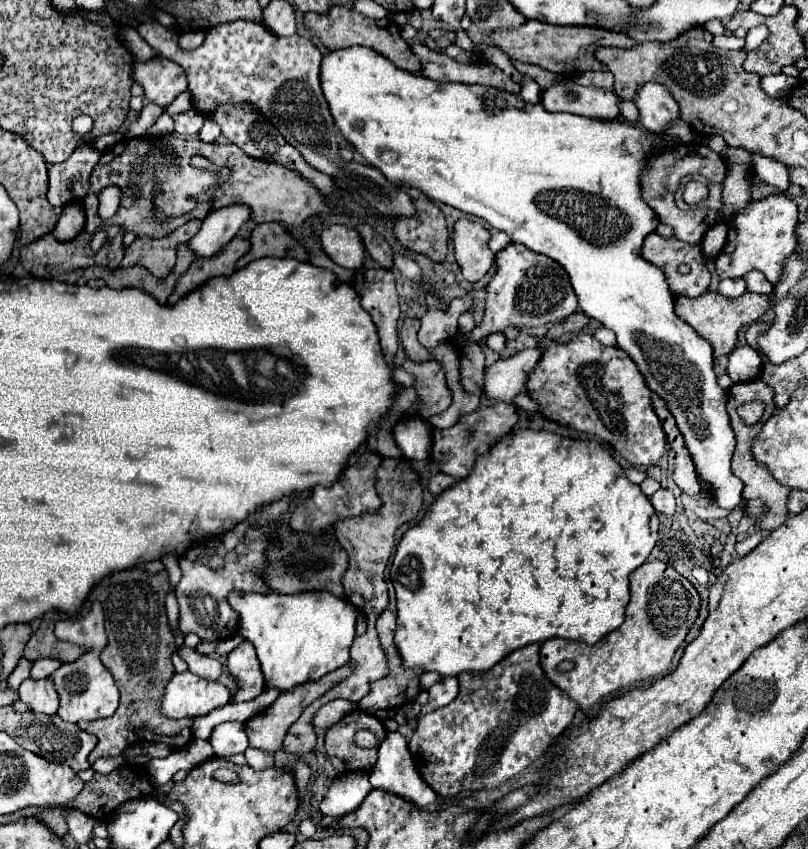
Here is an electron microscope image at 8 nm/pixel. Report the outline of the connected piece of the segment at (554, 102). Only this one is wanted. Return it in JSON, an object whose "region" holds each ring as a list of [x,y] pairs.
{"region":[[[574,81],[552,85],[542,93],[542,105],[548,111],[566,111],[582,117],[592,117],[592,119],[616,119],[620,115],[616,103],[618,103],[618,95],[614,91],[600,89],[600,87],[584,87]]]}

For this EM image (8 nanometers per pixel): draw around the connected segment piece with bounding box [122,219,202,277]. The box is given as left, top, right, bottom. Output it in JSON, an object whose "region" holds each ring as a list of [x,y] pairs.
{"region":[[[190,219],[170,235],[162,239],[150,239],[150,237],[138,237],[128,249],[122,259],[122,267],[132,267],[132,265],[144,265],[148,271],[152,271],[156,277],[166,277],[174,263],[176,263],[176,247],[178,243],[190,241],[198,229],[200,229],[198,219]]]}

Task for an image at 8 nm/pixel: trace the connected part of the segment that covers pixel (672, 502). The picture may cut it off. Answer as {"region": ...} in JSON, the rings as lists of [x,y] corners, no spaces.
{"region":[[[658,489],[652,497],[650,503],[654,505],[656,511],[664,513],[664,515],[674,515],[676,513],[676,499],[668,489]]]}

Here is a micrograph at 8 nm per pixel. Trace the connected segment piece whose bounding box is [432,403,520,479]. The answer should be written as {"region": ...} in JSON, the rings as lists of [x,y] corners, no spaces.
{"region":[[[494,403],[484,409],[478,409],[470,415],[464,415],[454,427],[450,429],[434,429],[434,445],[432,457],[440,463],[440,469],[456,479],[464,479],[472,469],[478,457],[490,453],[490,449],[506,435],[510,435],[518,425],[518,409],[512,403]]]}

